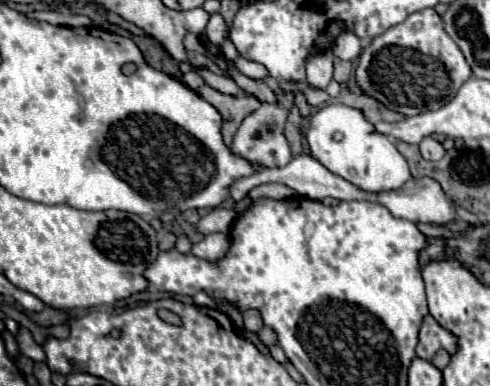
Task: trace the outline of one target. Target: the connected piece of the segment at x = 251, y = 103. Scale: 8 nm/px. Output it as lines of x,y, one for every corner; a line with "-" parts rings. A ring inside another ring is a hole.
208,84
200,86
196,90
196,94
200,98
204,98
206,102
210,102
220,112
220,116
222,116
222,138
224,138
226,146
232,144
232,138
234,138
236,130
240,128
242,120
260,106
260,102
254,96
248,96
244,92
238,98
226,96
226,94
214,92

